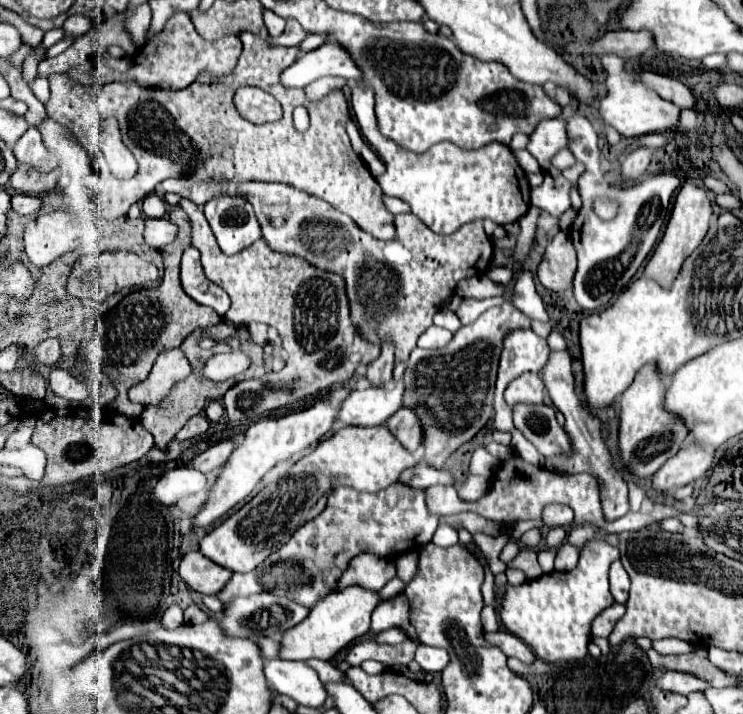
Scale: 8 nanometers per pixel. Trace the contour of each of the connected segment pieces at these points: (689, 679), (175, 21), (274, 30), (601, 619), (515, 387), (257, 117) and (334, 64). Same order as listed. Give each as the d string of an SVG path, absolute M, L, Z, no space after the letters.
M665 672L665 676L659 678L659 688L663 690L671 690L671 692L679 692L679 694L689 694L689 692L697 692L697 690L707 690L709 684L693 674L687 672Z
M175 12L165 28L153 36L133 58L133 64L127 72L117 72L115 78L127 80L135 78L139 84L145 86L159 86L159 88L187 88L199 74L199 70L209 70L215 77L230 74L236 66L242 52L242 43L239 36L223 36L217 40L203 40L189 18L187 12Z
M271 10L263 12L263 20L265 20L265 26L267 26L271 36L279 36L283 32L283 28L285 28L285 20L279 18L277 14L273 14Z
M613 604L607 610L603 610L591 624L591 636L593 638L607 638L615 626L615 622L625 614L625 605Z
M521 374L505 390L505 402L513 410L517 404L537 406L543 402L543 380L539 374Z
M261 88L237 90L235 106L247 120L251 120L255 124L281 120L283 116L283 108L279 104L279 100L271 94L263 92Z
M331 40L321 48L303 54L295 66L283 72L283 84L303 88L323 76L341 76L345 80L361 80L363 72L351 58L349 50Z

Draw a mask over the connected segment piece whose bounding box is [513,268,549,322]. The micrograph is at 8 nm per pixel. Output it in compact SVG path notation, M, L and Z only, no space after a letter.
M525 268L519 278L515 280L515 290L513 290L513 304L527 314L533 320L541 320L541 322L549 322L549 316L543 308L543 302L539 298L539 294L535 292L535 282L531 272Z

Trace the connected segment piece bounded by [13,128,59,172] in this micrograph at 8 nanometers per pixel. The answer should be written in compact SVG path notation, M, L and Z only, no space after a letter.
M29 128L15 144L13 144L13 154L19 162L23 164L31 164L41 172L47 172L51 168L55 168L59 162L51 160L51 154L47 152L41 134L37 128Z

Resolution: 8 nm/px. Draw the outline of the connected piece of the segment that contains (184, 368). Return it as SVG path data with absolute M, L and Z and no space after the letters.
M165 350L159 354L151 374L147 380L143 380L139 386L133 386L129 390L133 402L159 402L163 396L169 394L172 386L188 377L191 368L187 358L181 354L181 350Z

